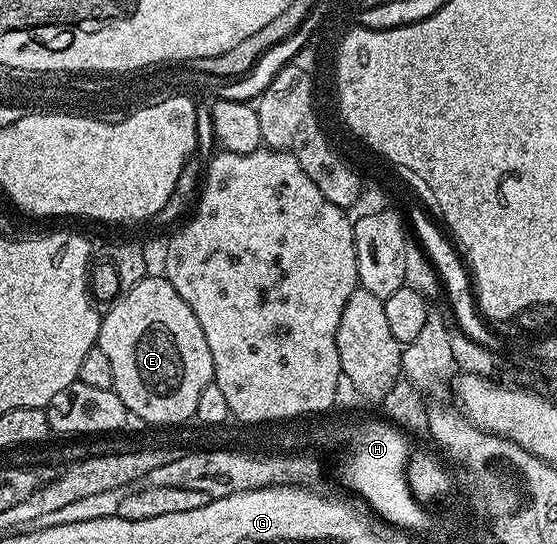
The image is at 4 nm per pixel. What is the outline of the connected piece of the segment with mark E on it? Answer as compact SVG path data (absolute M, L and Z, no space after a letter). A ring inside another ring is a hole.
M152 275L142 277L139 283L135 283L129 289L124 290L108 306L108 309L109 314L106 312L101 319L99 348L103 351L103 355L107 355L107 360L111 363L112 389L117 392L119 399L123 399L125 408L129 410L136 420L138 417L139 420L146 421L149 425L181 425L184 421L190 420L192 422L197 415L199 394L203 392L203 387L214 384L211 347L207 347L207 338L203 336L203 327L199 327L199 319L195 319L195 311L191 311L191 307L187 307L187 303L183 303L183 298L180 297L179 291L175 291L175 287L171 287L171 283L161 275L157 275L157 277L152 277Z

